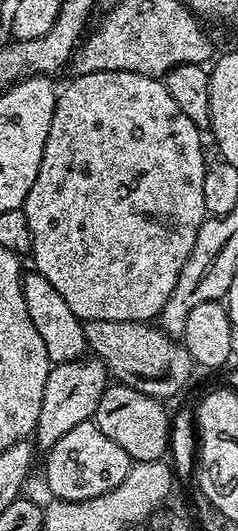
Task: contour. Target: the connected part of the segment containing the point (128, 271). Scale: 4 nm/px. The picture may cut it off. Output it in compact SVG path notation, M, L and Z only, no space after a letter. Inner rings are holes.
M130 71L82 74L73 76L71 80L65 89L59 90L54 107L54 119L50 123L50 135L44 148L42 167L38 167L38 179L34 179L34 187L30 187L30 195L26 202L32 232L30 260L36 264L37 271L41 273L23 274L26 311L30 311L30 319L42 339L42 344L46 346L49 361L57 365L67 361L79 361L85 356L88 349L87 341L83 337L85 321L126 320L148 323L159 318L178 283L178 275L182 275L182 267L186 267L186 259L190 259L190 251L194 251L194 239L198 239L198 231L209 216L206 211L206 195L202 195L206 160L204 161L204 153L200 150L201 130L196 128L193 121L186 119L186 115L182 115L178 103L170 99L170 91L166 91L163 80Z

